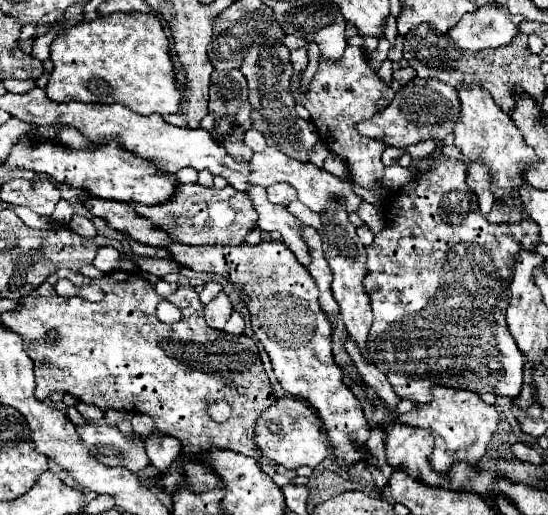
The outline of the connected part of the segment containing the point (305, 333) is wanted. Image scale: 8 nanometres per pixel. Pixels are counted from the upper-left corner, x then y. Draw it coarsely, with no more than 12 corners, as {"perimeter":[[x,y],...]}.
{"perimeter":[[129,203],[93,217],[243,291],[281,387],[319,411],[341,465],[369,437],[333,361],[319,289],[283,241],[189,247]]}

